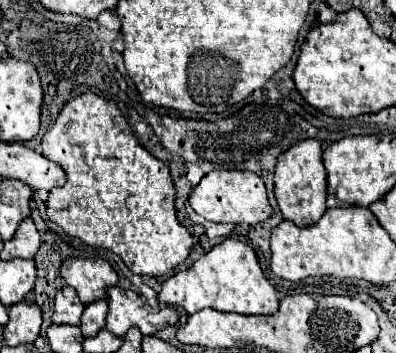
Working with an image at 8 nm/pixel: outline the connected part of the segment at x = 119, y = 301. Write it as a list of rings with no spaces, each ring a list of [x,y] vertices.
[[[120,287],[108,289],[108,315],[106,329],[118,337],[124,337],[130,327],[138,327],[142,335],[154,335],[178,321],[178,313],[172,307],[152,313],[134,291]]]

